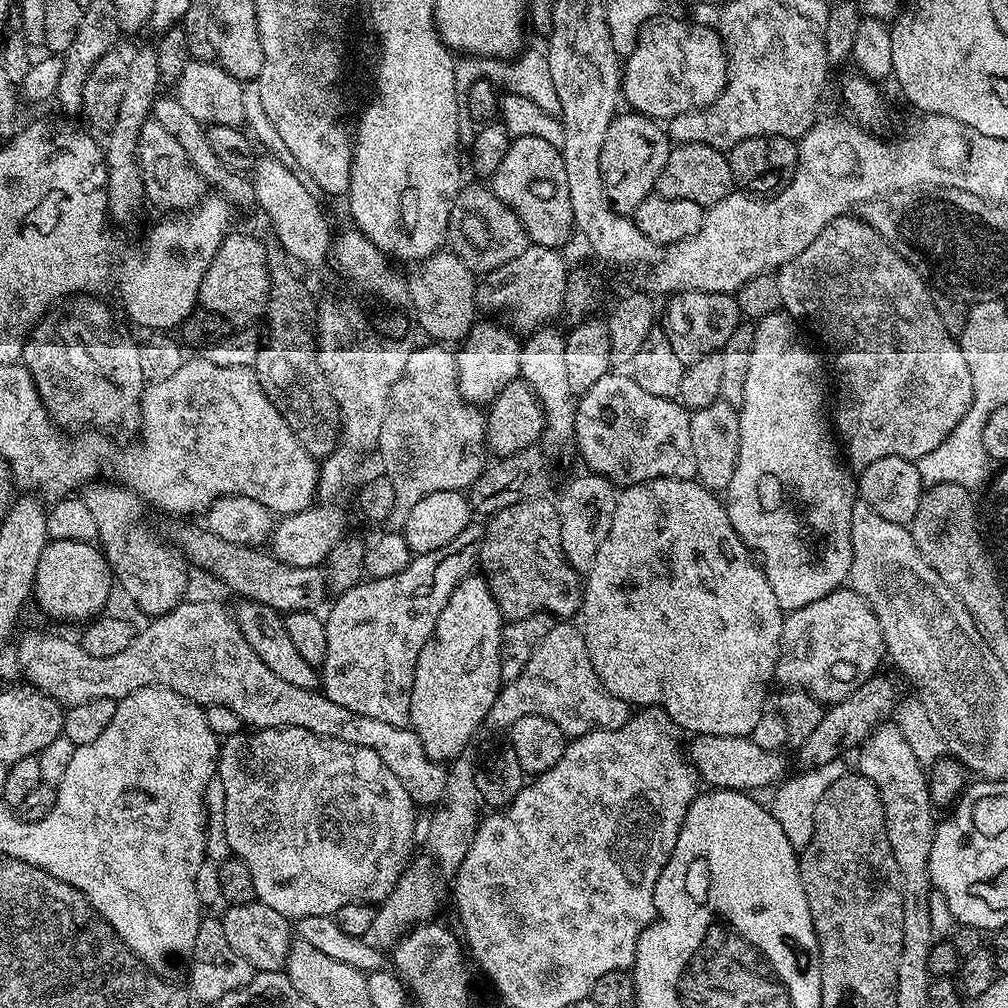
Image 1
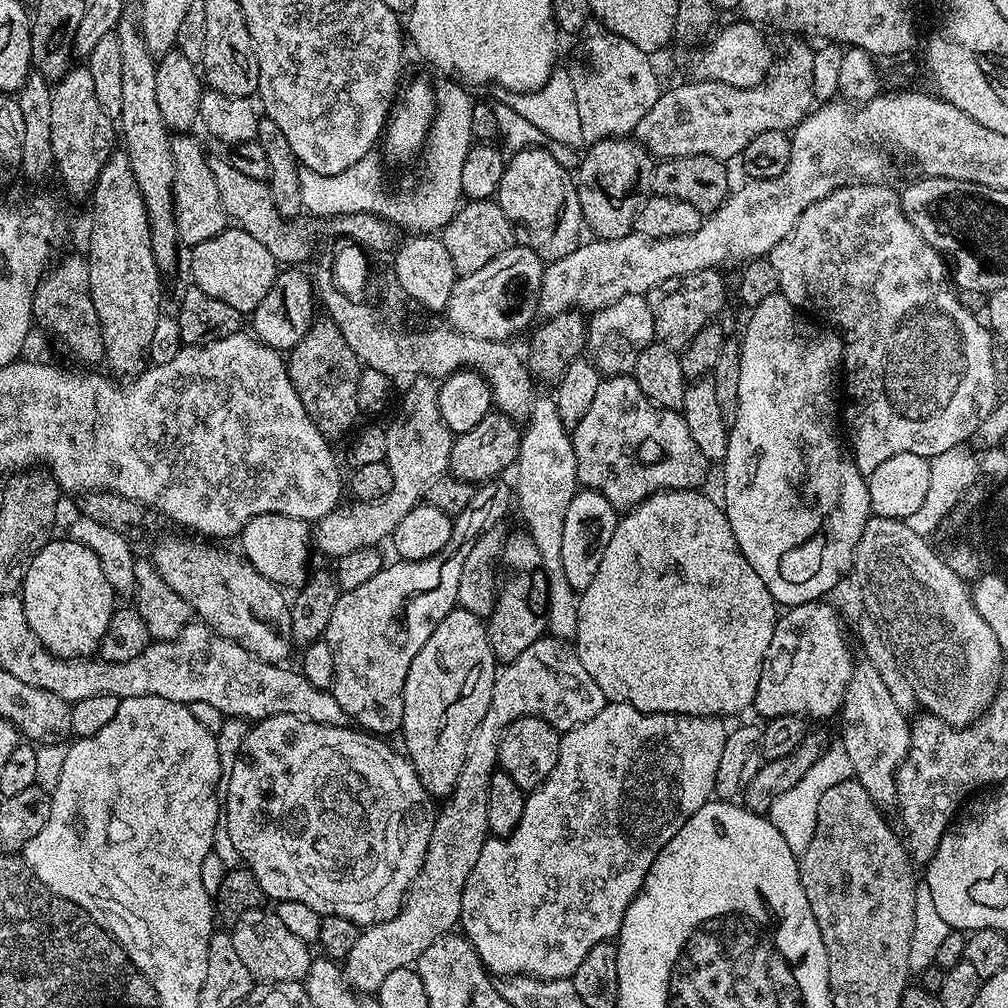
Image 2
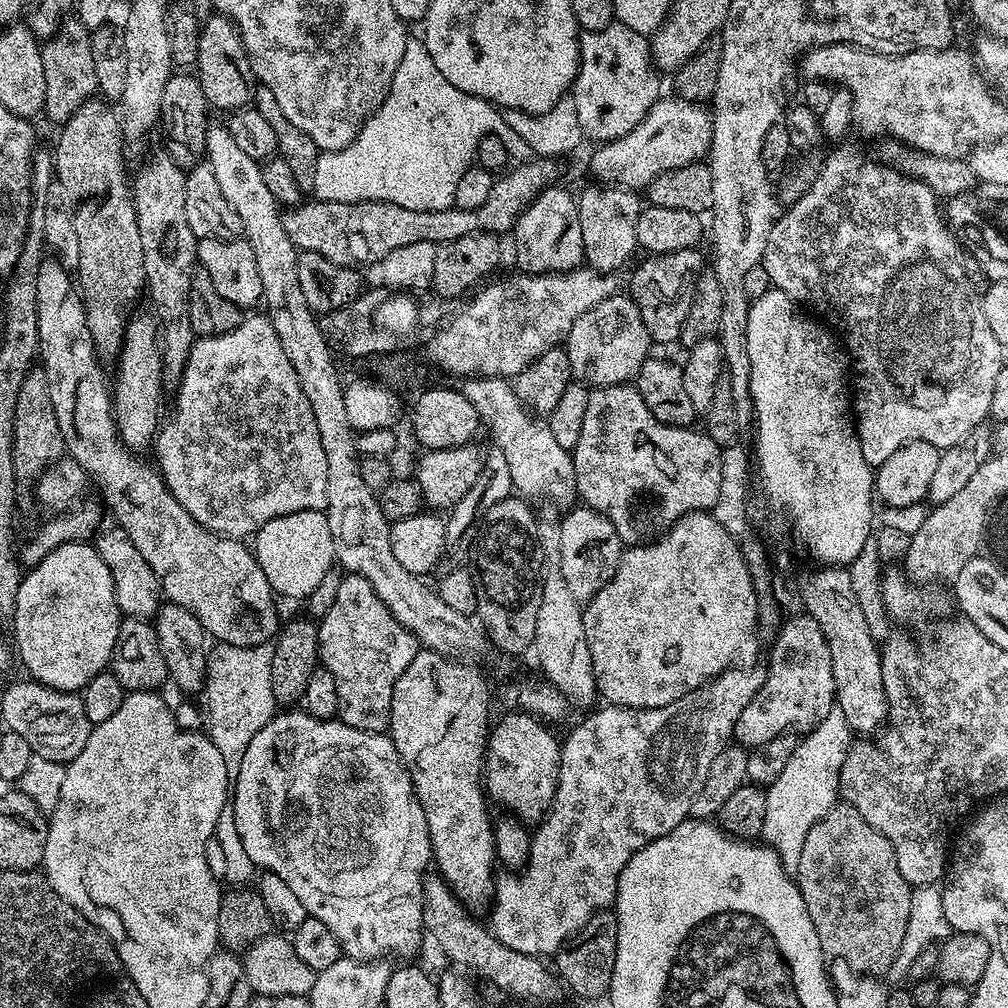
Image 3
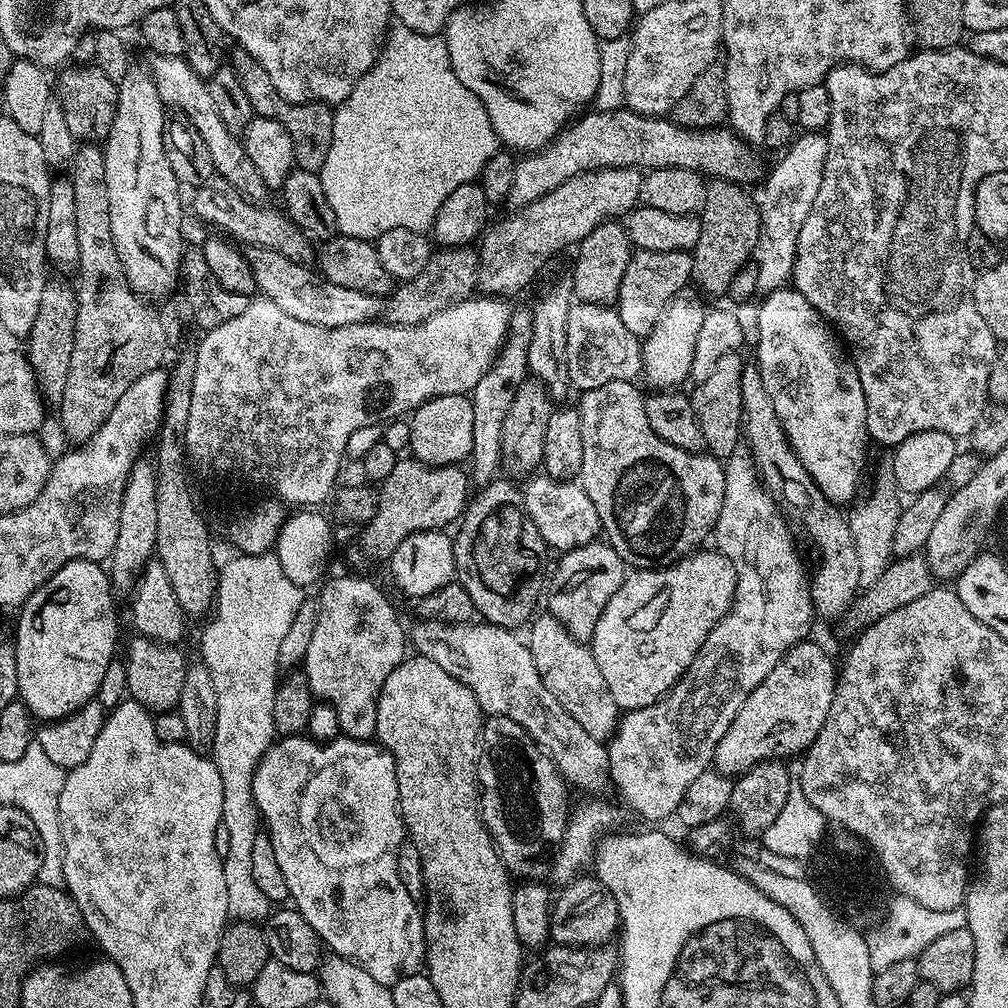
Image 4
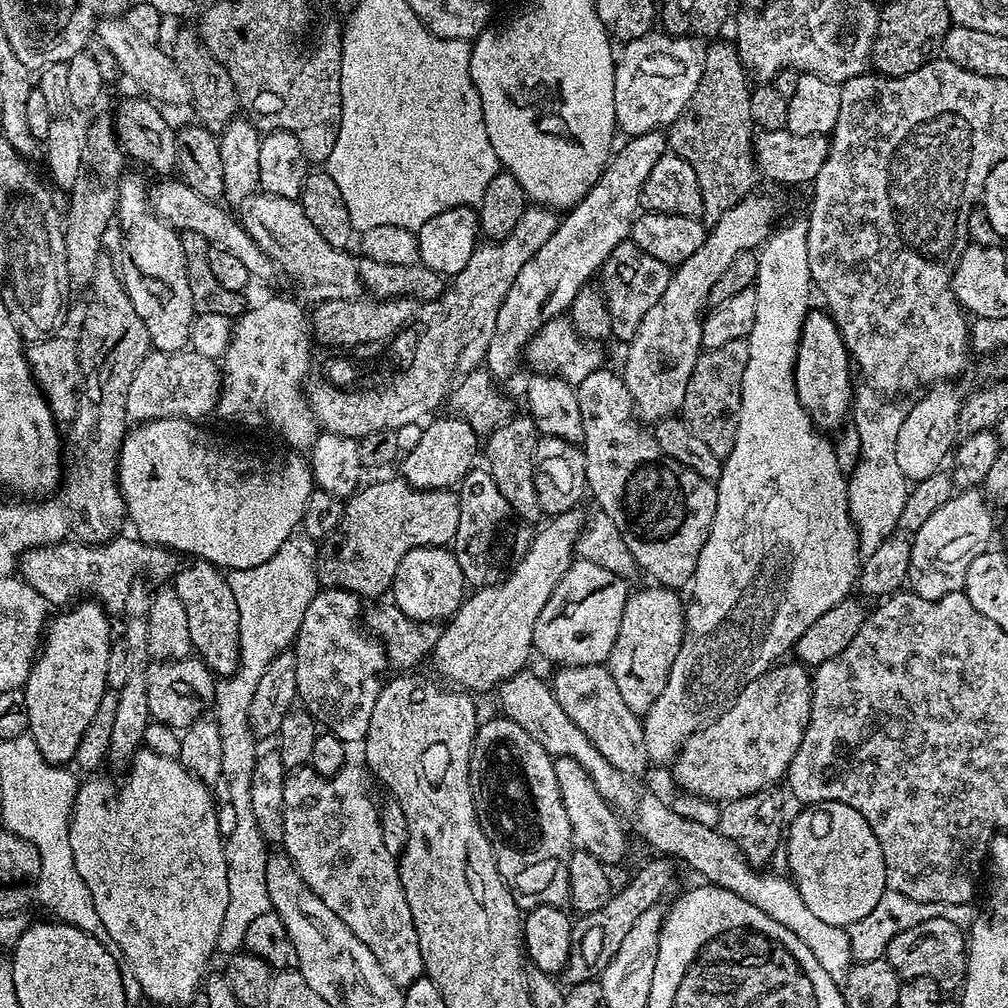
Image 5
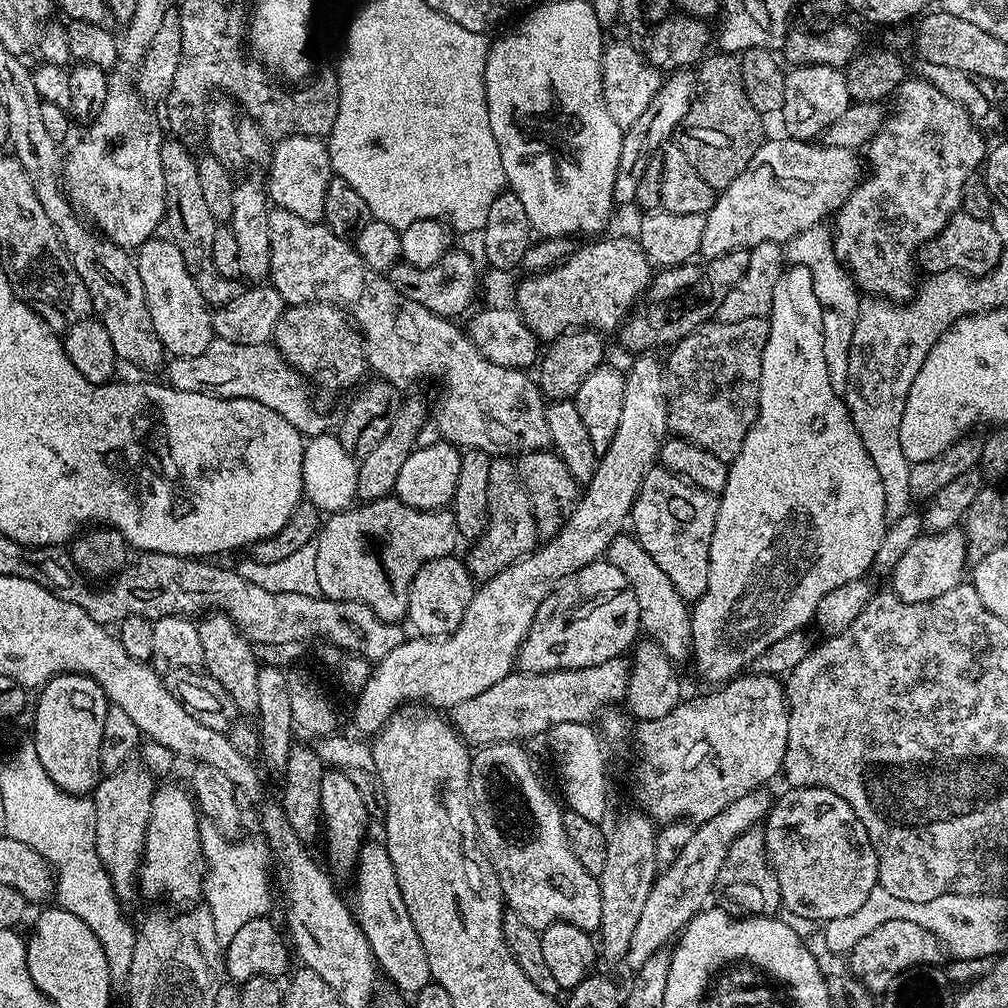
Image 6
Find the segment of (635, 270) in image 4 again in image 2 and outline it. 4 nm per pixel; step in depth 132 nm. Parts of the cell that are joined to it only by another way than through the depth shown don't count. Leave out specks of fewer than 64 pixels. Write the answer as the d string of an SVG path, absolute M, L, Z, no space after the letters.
M715 268L698 270L694 274L670 278L649 290L646 299L654 314L654 330L659 343L683 350L688 347L694 334L698 334L698 330L717 319L716 315L723 310L724 299L728 296L720 274Z

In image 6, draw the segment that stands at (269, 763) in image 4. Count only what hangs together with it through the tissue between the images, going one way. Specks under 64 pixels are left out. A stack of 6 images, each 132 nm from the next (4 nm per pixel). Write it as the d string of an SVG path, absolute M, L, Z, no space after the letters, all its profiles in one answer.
M365 843L356 861L354 877L356 876L356 904L354 915L363 928L368 945L372 947L372 955L376 957L377 965L393 980L395 987L404 994L415 994L422 990L431 980L430 962L422 942L418 938L418 930L414 930L414 922L410 922L410 914L406 914L406 902L402 902L402 890L398 890L398 878L394 874L394 866L390 862L390 854L383 843Z

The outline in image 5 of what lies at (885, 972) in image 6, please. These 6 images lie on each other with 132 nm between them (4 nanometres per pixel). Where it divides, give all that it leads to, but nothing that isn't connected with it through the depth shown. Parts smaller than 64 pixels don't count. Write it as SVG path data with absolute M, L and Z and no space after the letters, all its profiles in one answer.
M930 918L910 930L902 930L890 942L886 959L890 966L900 975L901 981L914 978L934 978L941 993L948 994L961 987L964 976L968 973L968 942L966 932L955 920Z

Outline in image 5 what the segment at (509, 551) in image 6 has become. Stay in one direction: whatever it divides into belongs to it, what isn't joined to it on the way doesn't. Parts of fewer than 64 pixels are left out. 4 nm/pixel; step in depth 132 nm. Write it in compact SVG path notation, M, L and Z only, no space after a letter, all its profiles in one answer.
M527 414L513 415L505 424L499 424L493 432L487 433L488 464L486 470L498 482L498 490L502 490L506 502L510 502L513 513L521 521L541 519L538 506L538 490L534 490L534 450L538 433L532 417Z

